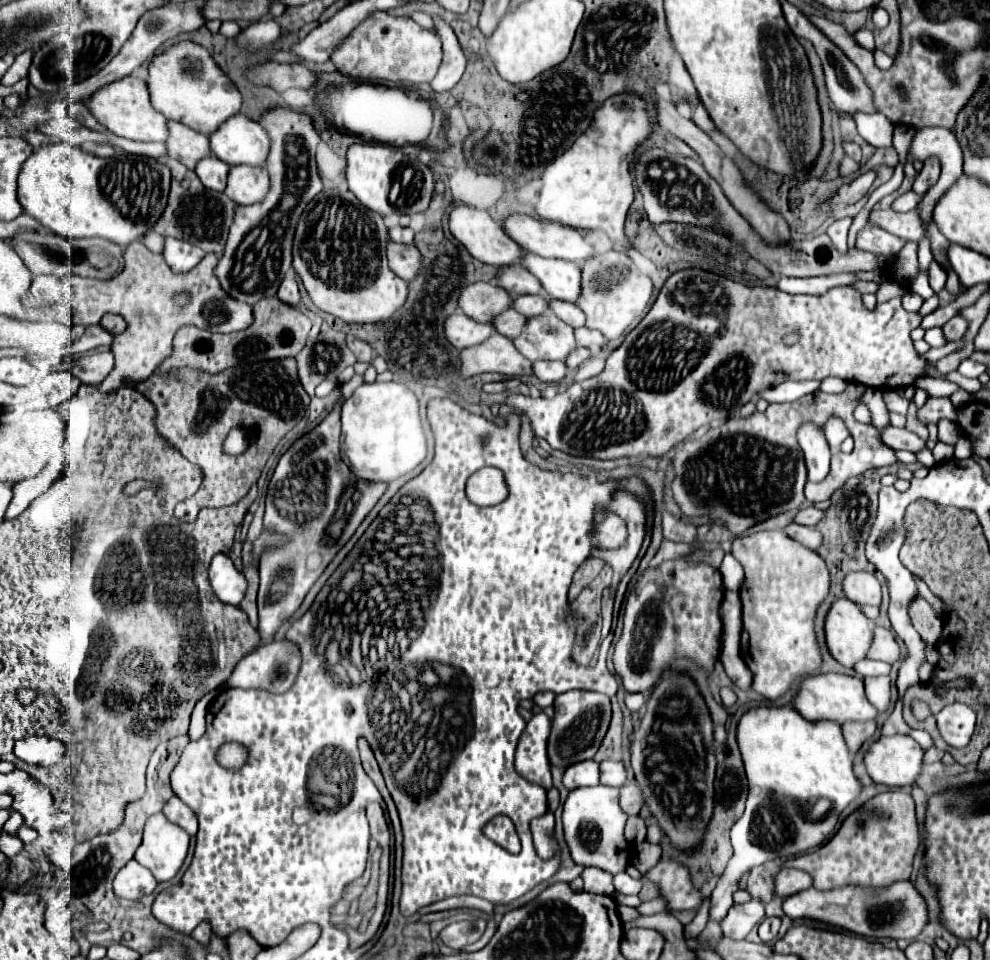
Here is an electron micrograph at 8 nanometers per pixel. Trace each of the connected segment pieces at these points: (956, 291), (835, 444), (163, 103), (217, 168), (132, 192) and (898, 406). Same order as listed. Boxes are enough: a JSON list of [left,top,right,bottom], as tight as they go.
[[945,271,967,297],[825,417,849,451],[147,41,241,135],[195,155,229,191],[17,143,169,247],[883,391,909,415]]

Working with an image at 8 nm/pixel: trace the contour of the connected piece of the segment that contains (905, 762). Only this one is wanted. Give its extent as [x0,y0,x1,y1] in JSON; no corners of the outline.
[863,735,923,785]

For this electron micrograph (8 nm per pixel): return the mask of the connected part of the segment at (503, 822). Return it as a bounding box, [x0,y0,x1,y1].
[483,815,521,853]

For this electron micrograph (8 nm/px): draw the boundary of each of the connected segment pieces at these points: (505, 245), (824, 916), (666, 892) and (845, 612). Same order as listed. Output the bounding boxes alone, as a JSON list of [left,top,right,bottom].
[[449,205,521,267],[783,881,927,941],[647,861,703,911],[825,597,873,667]]

